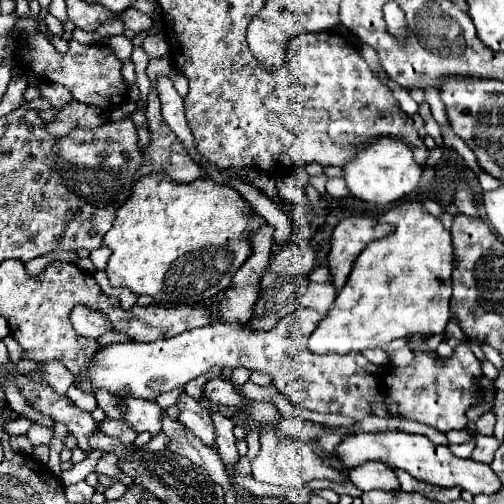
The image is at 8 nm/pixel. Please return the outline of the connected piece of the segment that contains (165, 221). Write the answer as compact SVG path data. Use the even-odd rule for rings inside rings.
M163 173L147 175L135 183L129 199L117 209L113 227L103 237L103 245L113 251L105 273L113 287L129 287L135 295L151 295L155 301L167 305L201 305L229 287L233 273L251 253L245 233L259 225L263 225L263 221L251 215L249 205L231 185L215 183L209 177L183 185L171 181Z

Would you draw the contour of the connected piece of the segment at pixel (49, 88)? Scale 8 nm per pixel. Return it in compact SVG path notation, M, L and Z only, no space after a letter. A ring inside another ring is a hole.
M39 83L39 91L43 99L47 99L53 107L61 109L73 101L73 95L63 87L63 85L53 85L53 83Z

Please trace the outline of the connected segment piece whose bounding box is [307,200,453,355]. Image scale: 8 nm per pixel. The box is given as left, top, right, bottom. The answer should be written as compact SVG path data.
M409 200L379 215L378 221L395 226L395 231L383 239L377 239L365 247L357 257L345 287L337 293L331 309L319 321L317 329L309 337L309 351L315 355L325 353L351 353L365 351L369 347L381 347L399 337L415 333L435 335L443 333L451 315L451 271L453 271L453 243L451 235L443 229L441 221L424 209L420 201Z

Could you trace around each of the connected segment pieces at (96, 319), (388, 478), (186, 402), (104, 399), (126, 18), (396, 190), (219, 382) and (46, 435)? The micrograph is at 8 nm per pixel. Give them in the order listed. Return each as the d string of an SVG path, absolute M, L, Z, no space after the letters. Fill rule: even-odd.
M75 307L71 313L73 329L83 337L101 337L105 331L109 331L109 319L101 311L93 311L87 307Z
M365 461L363 465L349 469L349 481L361 491L371 491L371 489L393 491L393 489L399 489L395 473L381 461Z
M187 393L181 395L179 399L179 409L181 409L181 415L179 415L179 421L197 437L201 439L205 445L213 447L215 445L215 427L211 423L211 417L209 417L209 411L193 397L189 397Z
M95 393L97 405L107 417L123 417L137 433L149 433L151 437L161 433L163 409L155 401L135 397L113 397L111 393Z
M129 7L121 13L121 21L125 25L125 29L131 29L135 33L143 33L149 31L149 27L153 25L153 19L149 15L143 15L141 11L137 11L135 7Z
M377 137L363 151L359 151L357 157L343 167L343 171L345 171L343 179L347 181L347 187L353 197L369 203L377 203L377 205L387 205L415 191L419 185L419 179L425 173L425 167L417 165L411 147L405 141L397 137Z
M219 377L207 381L203 395L215 405L225 405L225 407L233 407L233 409L239 409L245 401L237 393L237 387L231 381L225 381L225 379L219 379Z
M31 425L31 429L27 431L27 437L33 445L49 445L51 439L55 437L53 427L41 427L41 425Z

